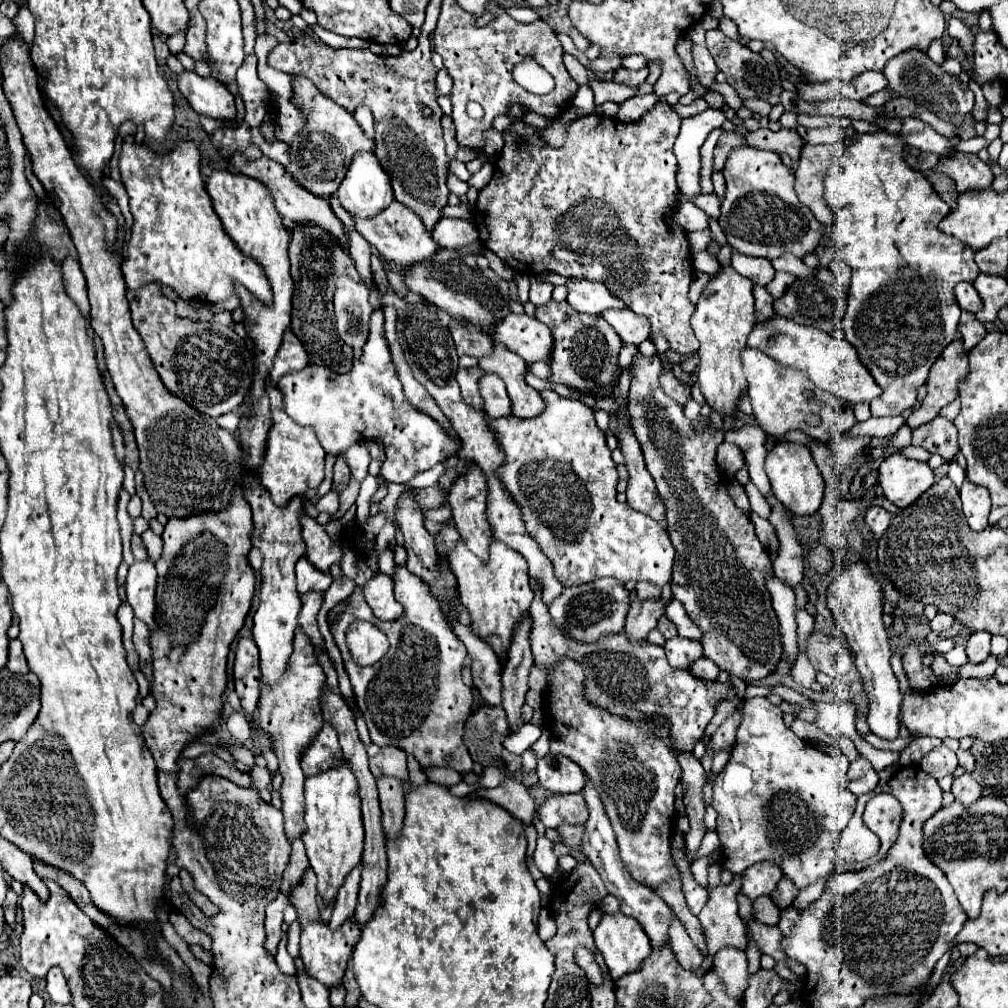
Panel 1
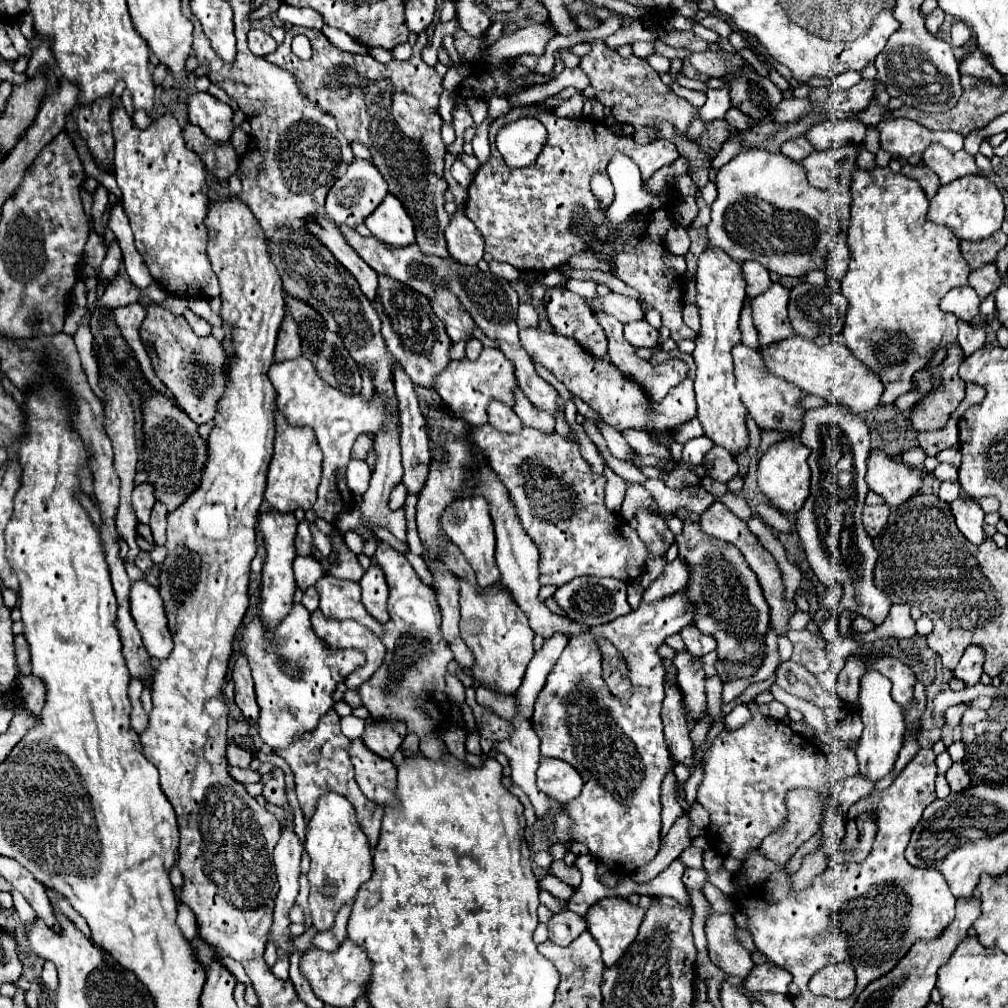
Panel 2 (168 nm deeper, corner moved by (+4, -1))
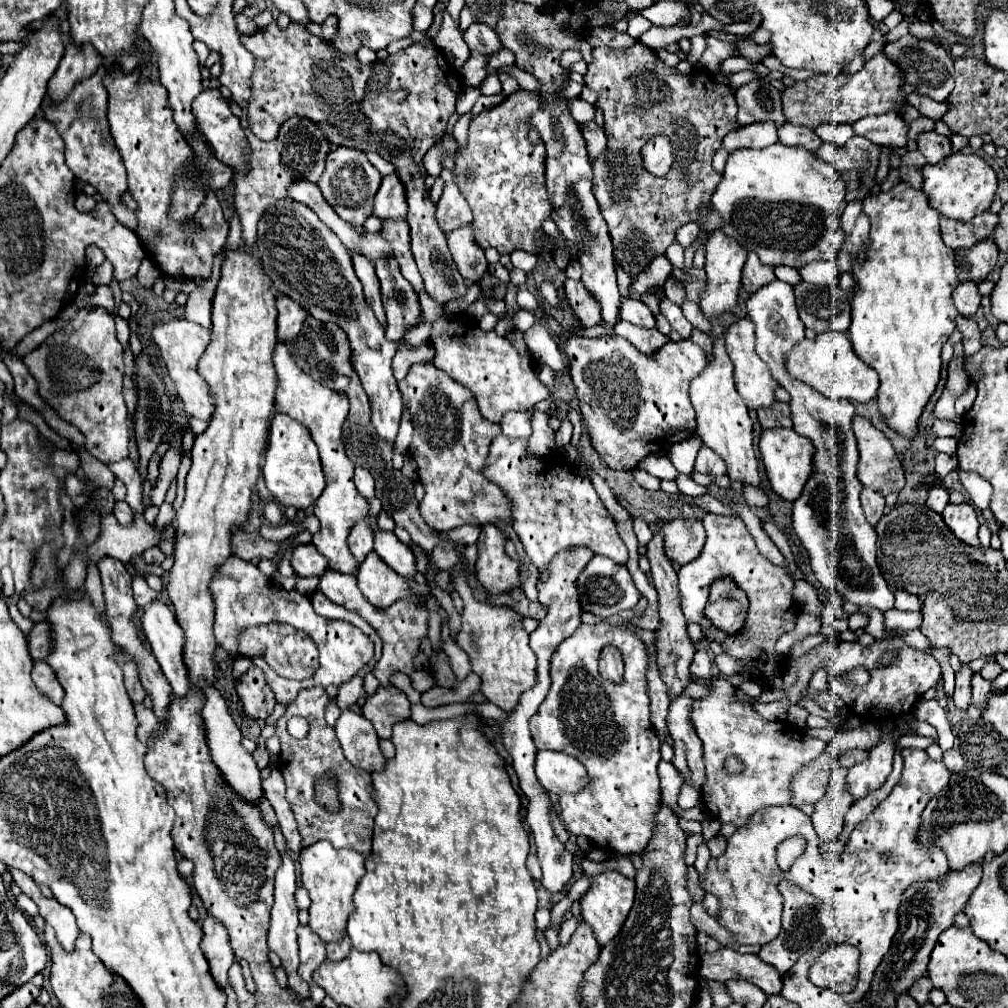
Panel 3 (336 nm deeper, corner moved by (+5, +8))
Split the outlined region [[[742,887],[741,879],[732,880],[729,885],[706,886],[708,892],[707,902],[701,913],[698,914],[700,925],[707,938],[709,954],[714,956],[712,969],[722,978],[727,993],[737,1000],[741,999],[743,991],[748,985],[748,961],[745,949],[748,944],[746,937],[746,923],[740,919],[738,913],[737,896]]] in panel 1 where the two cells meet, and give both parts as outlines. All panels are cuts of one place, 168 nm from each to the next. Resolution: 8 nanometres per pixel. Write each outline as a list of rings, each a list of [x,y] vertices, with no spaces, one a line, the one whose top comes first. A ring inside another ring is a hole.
[[[741,879],[732,880],[729,885],[706,886],[707,902],[698,914],[700,925],[707,938],[709,954],[714,956],[723,947],[734,946],[746,949],[746,923],[738,913],[737,896],[742,887]]]
[[[734,946],[723,947],[714,954],[712,969],[722,978],[727,993],[737,1000],[741,999],[748,985],[748,961],[745,950]]]

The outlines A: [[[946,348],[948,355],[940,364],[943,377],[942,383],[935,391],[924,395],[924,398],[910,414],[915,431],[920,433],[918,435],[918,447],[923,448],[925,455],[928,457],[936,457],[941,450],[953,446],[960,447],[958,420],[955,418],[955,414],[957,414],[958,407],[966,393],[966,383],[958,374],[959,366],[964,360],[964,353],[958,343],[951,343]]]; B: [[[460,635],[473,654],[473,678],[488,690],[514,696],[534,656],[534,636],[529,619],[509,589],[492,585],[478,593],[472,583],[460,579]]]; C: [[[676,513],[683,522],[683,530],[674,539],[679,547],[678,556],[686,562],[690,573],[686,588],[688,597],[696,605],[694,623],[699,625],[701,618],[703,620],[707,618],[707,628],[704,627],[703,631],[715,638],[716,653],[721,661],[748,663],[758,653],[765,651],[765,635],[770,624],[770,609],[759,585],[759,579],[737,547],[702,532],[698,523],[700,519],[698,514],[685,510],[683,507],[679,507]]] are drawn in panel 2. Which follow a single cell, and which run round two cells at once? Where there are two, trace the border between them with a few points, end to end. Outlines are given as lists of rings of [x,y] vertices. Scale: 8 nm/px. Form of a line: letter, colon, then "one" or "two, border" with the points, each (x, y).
A: two, border (954, 416), (943, 427), (923, 430), (920, 433)
B: one
C: one

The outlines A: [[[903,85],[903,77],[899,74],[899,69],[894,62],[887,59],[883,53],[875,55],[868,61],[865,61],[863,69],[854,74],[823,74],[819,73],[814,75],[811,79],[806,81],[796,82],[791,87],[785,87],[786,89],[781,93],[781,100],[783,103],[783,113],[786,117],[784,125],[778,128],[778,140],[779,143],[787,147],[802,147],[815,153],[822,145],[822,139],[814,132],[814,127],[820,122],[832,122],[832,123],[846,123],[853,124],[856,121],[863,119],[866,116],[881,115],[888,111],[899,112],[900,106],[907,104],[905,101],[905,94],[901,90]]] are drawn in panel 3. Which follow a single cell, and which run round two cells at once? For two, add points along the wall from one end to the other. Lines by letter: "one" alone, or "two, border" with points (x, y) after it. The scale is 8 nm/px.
A: two, border (787, 122), (800, 125), (813, 128)

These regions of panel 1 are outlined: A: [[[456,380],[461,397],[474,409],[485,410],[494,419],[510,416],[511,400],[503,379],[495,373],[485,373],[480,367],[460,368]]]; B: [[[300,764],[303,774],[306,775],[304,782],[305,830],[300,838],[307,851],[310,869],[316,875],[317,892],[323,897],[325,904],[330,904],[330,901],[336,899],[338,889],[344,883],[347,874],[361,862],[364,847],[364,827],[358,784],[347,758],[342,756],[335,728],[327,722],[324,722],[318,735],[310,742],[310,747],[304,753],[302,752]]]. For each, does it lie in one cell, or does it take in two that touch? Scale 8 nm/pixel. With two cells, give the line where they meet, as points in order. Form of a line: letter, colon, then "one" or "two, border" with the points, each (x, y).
A: two, border (485, 373), (477, 380), (477, 388), (484, 409)
B: two, border (342, 756), (337, 763), (329, 768), (306, 776)

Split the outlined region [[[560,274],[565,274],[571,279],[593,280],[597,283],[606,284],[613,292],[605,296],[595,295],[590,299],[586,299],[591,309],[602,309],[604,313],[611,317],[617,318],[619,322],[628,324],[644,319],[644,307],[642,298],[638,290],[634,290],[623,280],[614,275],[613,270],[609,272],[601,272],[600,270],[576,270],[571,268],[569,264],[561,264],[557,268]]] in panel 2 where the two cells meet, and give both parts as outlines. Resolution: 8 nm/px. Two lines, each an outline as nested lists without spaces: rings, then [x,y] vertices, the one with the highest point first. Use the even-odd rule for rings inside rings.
[[[561,264],[559,268],[557,268],[560,274],[565,274],[571,279],[578,280],[593,280],[597,283],[606,284],[608,288],[610,288],[613,292],[621,294],[623,296],[627,296],[629,298],[633,298],[642,304],[642,298],[640,296],[640,292],[638,290],[634,290],[628,284],[625,284],[623,280],[617,278],[614,275],[613,270],[609,272],[601,272],[600,270],[576,270],[571,268],[569,264]]]
[[[615,292],[605,296],[595,295],[590,299],[586,299],[586,302],[591,309],[600,308],[604,310],[604,313],[617,318],[623,325],[644,319],[643,304]]]

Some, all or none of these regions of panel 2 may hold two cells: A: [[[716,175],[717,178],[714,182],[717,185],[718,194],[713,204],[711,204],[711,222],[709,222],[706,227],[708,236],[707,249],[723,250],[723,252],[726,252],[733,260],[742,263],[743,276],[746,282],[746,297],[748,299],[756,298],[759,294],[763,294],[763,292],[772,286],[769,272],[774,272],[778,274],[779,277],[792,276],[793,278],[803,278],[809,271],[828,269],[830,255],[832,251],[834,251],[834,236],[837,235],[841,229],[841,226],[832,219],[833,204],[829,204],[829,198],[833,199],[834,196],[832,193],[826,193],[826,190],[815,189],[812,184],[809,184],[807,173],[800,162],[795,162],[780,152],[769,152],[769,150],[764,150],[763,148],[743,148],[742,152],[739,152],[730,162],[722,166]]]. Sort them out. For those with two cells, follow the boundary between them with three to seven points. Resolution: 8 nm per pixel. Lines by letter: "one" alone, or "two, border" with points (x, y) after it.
A: two, border (742, 263), (746, 260), (759, 261), (769, 271)

